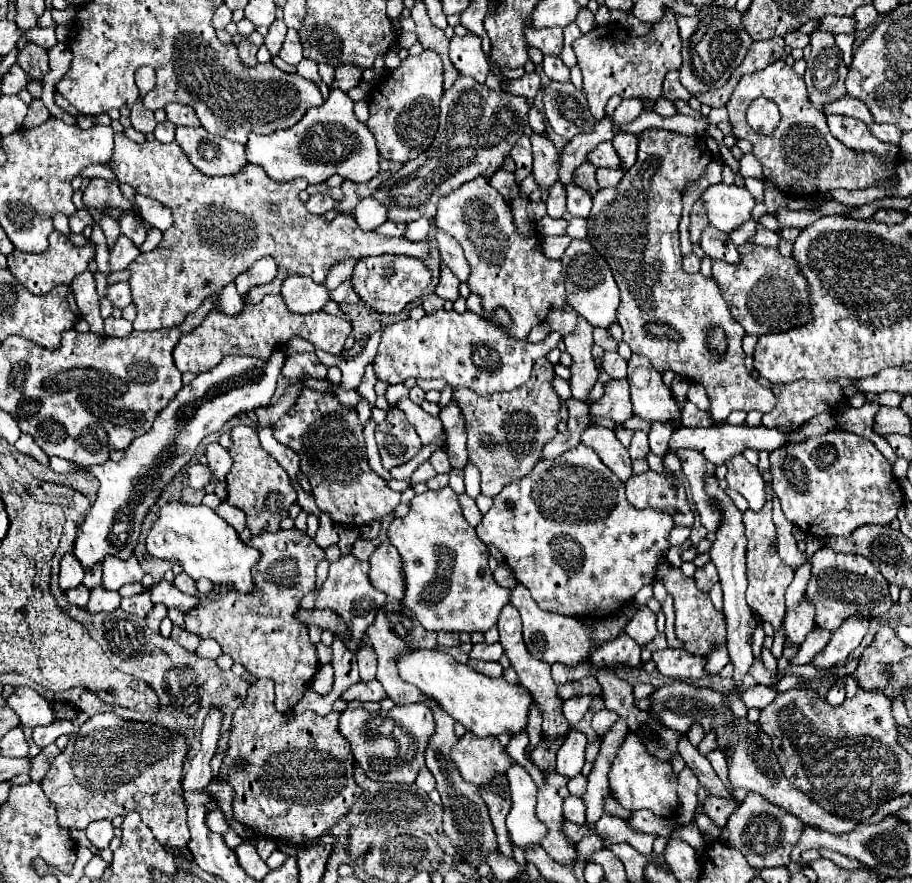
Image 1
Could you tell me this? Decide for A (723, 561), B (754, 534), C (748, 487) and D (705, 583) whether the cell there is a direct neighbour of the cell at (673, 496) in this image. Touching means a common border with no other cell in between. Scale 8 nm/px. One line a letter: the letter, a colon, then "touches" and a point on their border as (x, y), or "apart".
A: apart
B: apart
C: apart
D: apart

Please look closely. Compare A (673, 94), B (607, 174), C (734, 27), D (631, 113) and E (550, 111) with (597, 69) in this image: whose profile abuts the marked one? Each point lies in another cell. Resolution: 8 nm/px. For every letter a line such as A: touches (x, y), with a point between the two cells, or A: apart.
A: touches (664, 77)
B: apart
C: touches (680, 43)
D: touches (632, 97)
E: touches (588, 107)

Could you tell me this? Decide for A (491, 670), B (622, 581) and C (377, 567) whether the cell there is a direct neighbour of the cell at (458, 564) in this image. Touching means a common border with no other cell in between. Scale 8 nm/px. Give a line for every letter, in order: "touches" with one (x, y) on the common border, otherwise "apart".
A: apart
B: touches (479, 537)
C: touches (401, 566)

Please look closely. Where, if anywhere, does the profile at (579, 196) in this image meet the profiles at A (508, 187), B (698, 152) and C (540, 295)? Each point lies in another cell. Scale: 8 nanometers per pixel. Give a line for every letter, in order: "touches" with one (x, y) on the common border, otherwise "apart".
A: apart
B: touches (591, 206)
C: apart

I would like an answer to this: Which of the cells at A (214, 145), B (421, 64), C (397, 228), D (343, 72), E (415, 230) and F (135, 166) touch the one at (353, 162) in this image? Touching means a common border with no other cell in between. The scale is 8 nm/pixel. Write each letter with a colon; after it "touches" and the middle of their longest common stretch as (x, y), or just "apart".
A: touches (246, 154)
B: touches (374, 138)
C: apart
D: touches (339, 89)
E: apart
F: touches (274, 179)

